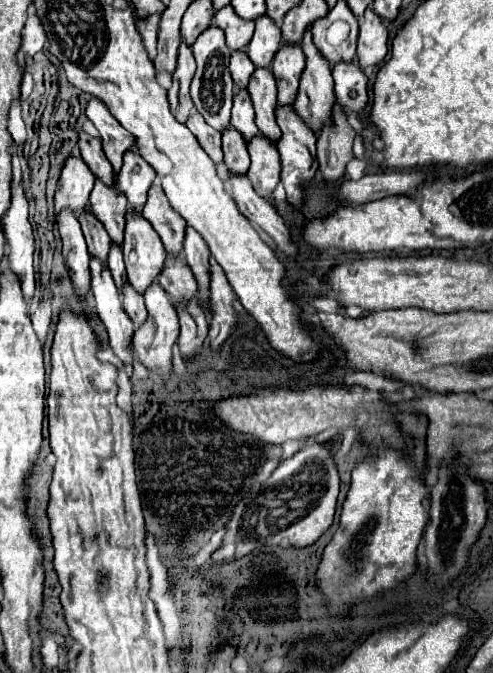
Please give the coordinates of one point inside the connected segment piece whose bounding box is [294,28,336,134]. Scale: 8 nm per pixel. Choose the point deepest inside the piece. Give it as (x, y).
(316, 97)

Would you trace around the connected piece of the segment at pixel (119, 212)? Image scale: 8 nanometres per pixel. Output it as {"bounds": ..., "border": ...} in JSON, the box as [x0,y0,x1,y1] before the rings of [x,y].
{"bounds":[90,180,128,246],"border":[[[96,180],[94,190],[90,194],[90,212],[94,212],[94,216],[102,222],[112,242],[118,242],[122,246],[128,202],[126,198],[122,198],[122,194],[118,194],[116,186],[110,188]]]}

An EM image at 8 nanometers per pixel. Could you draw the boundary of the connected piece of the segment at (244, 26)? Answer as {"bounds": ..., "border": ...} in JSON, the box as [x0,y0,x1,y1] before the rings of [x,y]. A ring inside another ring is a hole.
{"bounds":[214,6,254,50],"border":[[[232,6],[222,8],[214,16],[214,26],[224,30],[226,46],[230,46],[230,50],[246,50],[246,46],[250,44],[250,38],[254,34],[254,22],[246,22],[242,18],[238,18],[234,14]]]}

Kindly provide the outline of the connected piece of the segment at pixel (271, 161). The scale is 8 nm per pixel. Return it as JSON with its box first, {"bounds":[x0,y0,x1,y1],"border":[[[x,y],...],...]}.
{"bounds":[246,136,280,198],"border":[[[262,136],[262,138],[250,140],[248,152],[252,158],[250,170],[246,174],[248,180],[252,182],[258,196],[272,198],[280,182],[280,158],[278,158],[276,146]]]}

